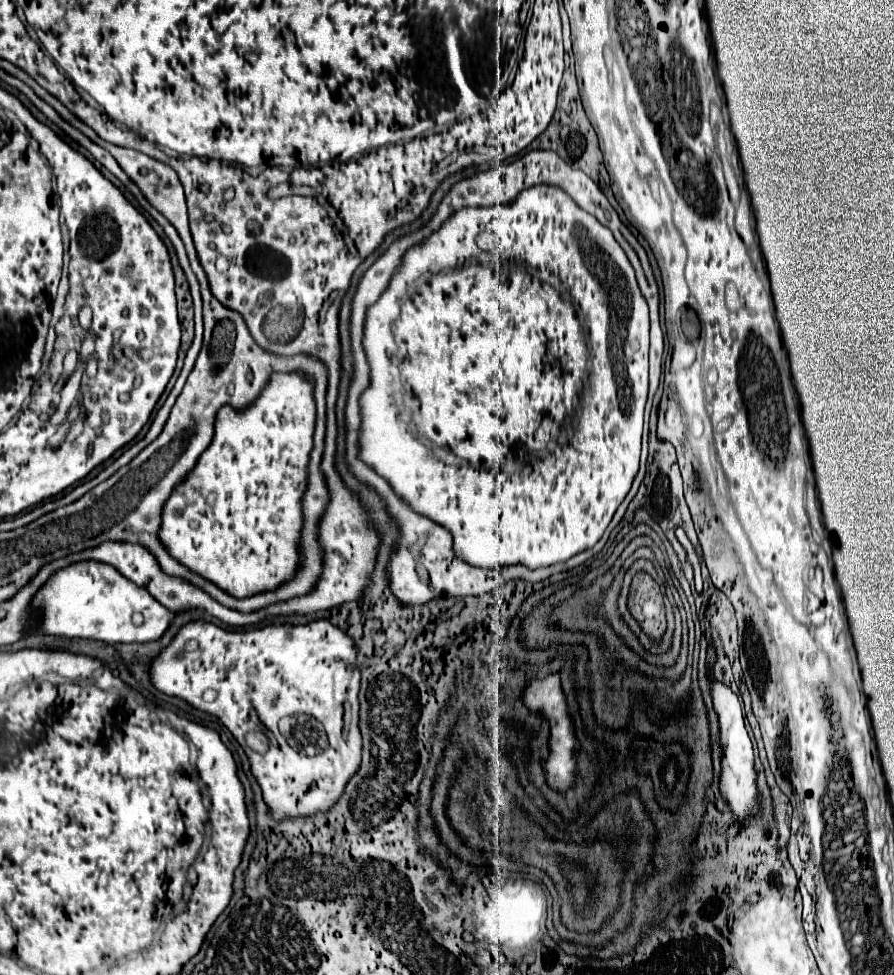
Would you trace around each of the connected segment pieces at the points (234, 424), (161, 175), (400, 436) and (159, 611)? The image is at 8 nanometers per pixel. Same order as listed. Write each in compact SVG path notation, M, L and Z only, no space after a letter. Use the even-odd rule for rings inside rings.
M300 371L292 373L272 373L270 381L266 383L266 389L260 397L254 399L254 403L246 405L246 409L234 409L230 405L224 405L224 409L218 409L216 421L214 421L214 437L208 449L198 457L198 465L190 469L190 473L184 477L184 481L173 489L166 505L162 507L162 529L158 531L158 539L162 541L164 549L178 559L184 567L190 571L202 575L204 579L218 585L224 593L230 593L236 599L252 597L266 591L276 591L280 585L294 579L294 575L300 569L300 535L304 527L304 513L302 513L302 495L308 485L308 459L310 451L314 447L314 427L316 427L316 401L314 401L314 383Z
M112 143L112 155L114 159L118 161L118 165L130 175L130 179L142 189L142 193L146 195L146 199L178 229L184 245L186 245L186 251L188 251L188 257L190 257L190 263L196 265L198 263L198 253L194 249L194 243L192 243L192 235L190 235L190 229L188 229L188 215L186 215L186 201L184 201L184 191L182 191L182 185L180 185L180 179L178 175L162 161L156 161L140 151L134 151L134 149L126 149L126 147L118 147Z
M536 185L536 187L530 187L530 189L524 189L524 191L522 191L522 193L520 193L520 195L518 195L518 199L516 199L516 201L514 201L514 203L512 203L512 205L508 205L508 207L464 207L464 209L460 209L460 211L456 211L456 213L454 213L454 215L452 215L452 217L450 217L450 218L449 218L449 219L448 219L448 223L446 223L446 227L441 227L441 228L440 228L440 229L439 229L439 230L438 230L438 231L435 231L435 232L434 232L434 233L433 233L433 234L432 234L432 235L430 235L430 237L428 237L428 238L427 238L427 239L426 239L426 243L424 243L424 245L418 245L418 247L414 247L414 249L412 249L412 251L408 251L408 253L406 253L406 255L404 255L404 259L402 259L402 263L404 263L404 265L402 265L402 269L400 269L400 271L396 271L396 273L395 273L395 274L394 274L394 275L393 275L393 277L392 277L392 279L391 279L391 281L390 281L390 283L389 283L389 285L388 285L388 287L387 287L387 289L386 289L386 291L384 291L384 293L383 293L383 294L382 294L382 297L380 297L380 298L379 298L379 300L378 300L378 301L377 301L377 302L376 302L376 303L375 303L375 304L374 304L374 305L372 305L372 306L370 306L370 307L369 307L369 308L368 308L368 310L367 310L367 318L366 318L366 323L365 323L365 328L364 328L364 338L363 338L363 347L364 347L364 350L365 350L365 353L368 353L368 361L370 361L370 369L371 369L371 372L370 372L370 384L369 384L369 386L368 386L368 388L367 388L367 389L366 389L366 390L365 390L365 391L364 391L364 392L363 392L363 393L362 393L362 397L360 397L360 403L362 403L362 429L360 429L360 457L362 457L362 461L364 461L364 463L368 463L368 465L370 465L370 467L374 467L374 469L376 469L376 471L378 471L378 473L380 473L380 475L382 475L382 477L386 477L386 479L388 479L388 481L390 481L390 485L392 485L392 487L394 487L394 489L396 489L396 491L398 491L398 495L400 495L400 497L402 497L402 499L404 499L404 501L406 501L406 503L410 503L410 507L412 507L412 509L414 509L414 511L416 511L416 513L422 513L422 515L426 515L426 517L430 517L430 519L432 519L432 521L438 521L438 523L440 523L440 525L442 525L442 527L446 527L446 529L450 529L450 533L452 533L452 535L454 535L454 551L456 551L456 553L458 553L458 557L462 557L462 559L464 559L464 561L466 561L466 563L470 563L470 565L478 565L478 567L500 567L500 565L512 565L512 563L524 563L524 565L528 565L528 567L530 567L530 569L536 569L536 567L542 567L542 565L554 565L554 563L558 563L558 561L566 561L566 559L570 559L570 557L572 557L572 555L576 555L576 553L580 553L580 551L584 551L584 549L590 549L590 547L594 547L594 545L596 545L596 541L598 541L598 539L600 539L600 537L602 537L602 533L604 533L604 529L606 529L606 527L608 527L608 523L610 523L610 519L612 519L612 515L614 515L614 511L616 511L616 509L618 509L618 505L620 505L620 503L622 503L622 499L624 499L624 497L626 497L626 493L628 493L628 491L630 491L630 485L632 485L632 479L634 479L634 475L636 475L636 471L638 471L638 461L640 461L640 439L642 439L642 419L644 419L644 403L646 403L646 395L648 395L648 352L649 352L649 345L650 345L650 335L649 335L649 334L650 334L650 318L649 318L649 309L648 309L648 305L647 305L647 303L646 303L646 300L645 300L645 299L644 299L644 297L642 297L642 295L640 295L640 289L638 289L638 285L636 285L636 277L634 277L634 269L632 269L632 267L630 267L630 263L628 263L628 259L626 259L626 255L624 255L624 251L622 251L622 247L620 247L620 245L618 245L618 243L616 243L616 239L614 239L614 237L612 237L612 233L610 233L610 229L606 229L606 227L604 227L604 225L600 225L600 221L598 221L598 219L596 219L596 217L592 217L592 215L590 215L590 213L586 213L586 211L582 211L582 209L578 209L578 205L576 205L576 203L574 203L574 201L572 201L572 199L570 199L570 197L568 197L568 195L566 195L566 193L564 193L564 191L562 191L562 189L556 189L556 187L548 187L548 185ZM480 231L492 231L492 233L496 233L496 239L498 239L498 245L497 245L497 252L498 252L498 253L496 253L496 257L495 257L495 254L489 254L489 252L486 252L486 251L482 251L482 250L481 250L481 249L478 249L478 245L476 245L476 241L474 241L474 237L476 237L476 235L478 235L478 233L480 233ZM527 265L530 265L530 269L534 269L534 277L542 277L542 283L540 283L540 281L538 281L538 279L532 279L532 277L530 277L530 274L529 274L529 267L528 267L528 266L527 266ZM596 269L602 269L602 271L606 271L606 269L608 269L608 271L610 271L610 269L612 269L612 277L610 277L610 279L612 279L612 281L610 281L610 279L608 279L608 281L606 281L606 279L602 279L602 277L598 277L598 275L596 275L596 273L598 273L598 271L596 271ZM558 283L562 283L562 285L564 285L564 287L566 287L566 289L568 289L568 293L570 293L570 295L572 295L572 297L574 297L574 303L576 303L576 305L578 305L578 309L580 309L580 311L582 311L582 325L580 325L580 321L578 321L578 315L576 315L576 309L574 309L574 303L570 303L570 301L572 301L572 299L570 299L570 297L562 297L562 295L560 295L560 293L558 293L558 291L556 291L556 289L554 289L554 285L558 285ZM614 291L616 291L616 307L612 307L612 305L610 305L610 299L612 299L612 301L614 301L614 297L612 297L612 295L614 295ZM624 297L626 297L626 299L628 299L628 301L630 301L630 299L632 299L632 313L630 313L630 311L626 311L626 305L628 305L628 303L626 303L626 301L624 301ZM582 327L586 327L586 329L588 329L588 337L594 337L594 373L586 373L586 365L588 365L588 351L586 351L586 341L584 341L584 329L582 329ZM628 371L630 371L630 373L632 373L632 371L636 371L636 385L634 385L634 379L630 379L630 373L628 373ZM584 375L586 375L586 387L584 387L584 399L582 399L582 401L580 401L580 393L582 393L582 385L584 385ZM414 393L430 393L430 397L422 397L422 401L414 401ZM405 407L408 407L408 409L410 409L410 411L412 411L412 413L405 413ZM568 427L572 427L572 428L571 428L571 429L570 429L570 432L569 432L569 437L568 437L568 438L569 438L569 439L568 439L568 441L566 441L566 442L565 442L565 443L564 443L564 444L563 444L563 445L558 445L558 449L554 449L554 453L548 453L548 452L547 452L547 453L545 453L545 454L544 454L544 459L543 459L543 457L542 457L542 458L541 458L541 455L540 455L540 453L538 453L538 452L536 452L536 454L535 454L535 453L534 453L534 452L533 452L533 451L530 451L530 450L529 450L529 449L528 449L528 448L527 448L527 447L530 447L530 449L532 449L532 447L534 447L534 449L538 449L538 445L540 445L540 443L542 443L542 441L544 441L544 439L552 439L552 435L558 435L558 431L562 431L562 429L564 429L564 431L568 431ZM445 447L447 447L447 448L448 448L448 449L449 449L449 447L450 447L450 448L452 448L452 453L456 453L456 455L458 455L458 457L459 457L459 458L460 458L460 459L461 459L461 463L460 463L460 464L459 464L459 465L456 465L456 466L454 466L454 465L446 465L446 463L442 463L442 461L438 461L438 459L436 459L436 457L434 457L434 452L435 452L435 450L436 450L436 449L438 449L438 448L445 448Z
M82 561L74 563L70 567L64 567L56 571L48 583L38 591L34 597L34 609L40 611L38 627L34 633L46 633L46 635L60 635L60 637L86 637L86 639L98 639L106 643L148 643L160 639L166 629L170 627L174 613L154 601L146 589L134 585L126 577L122 577L114 567L98 563L98 561Z

